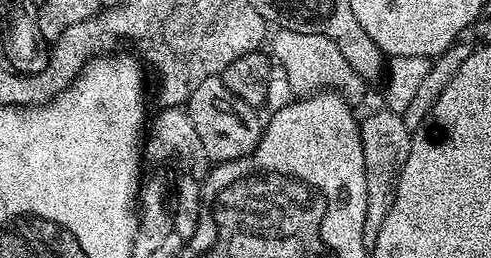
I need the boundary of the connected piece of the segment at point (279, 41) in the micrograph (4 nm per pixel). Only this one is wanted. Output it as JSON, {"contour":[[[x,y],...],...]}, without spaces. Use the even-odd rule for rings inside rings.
{"contour":[[[290,29],[276,30],[269,41],[269,51],[276,64],[283,67],[287,74],[288,85],[296,96],[308,96],[322,87],[341,93],[350,103],[356,103],[365,95],[367,83],[339,52],[331,39],[323,35],[307,35]]]}

